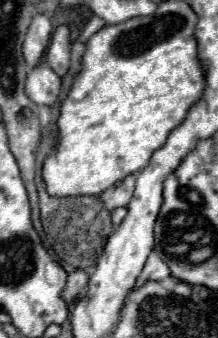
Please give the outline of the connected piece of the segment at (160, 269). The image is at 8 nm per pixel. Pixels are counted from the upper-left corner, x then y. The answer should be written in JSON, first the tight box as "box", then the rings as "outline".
{"box":[134,252,170,288],"outline":[[[152,252],[150,258],[148,258],[148,262],[146,262],[146,266],[144,266],[144,270],[142,270],[142,274],[138,276],[134,288],[144,286],[148,280],[164,280],[164,278],[168,278],[168,276],[170,276],[168,266]]]}

